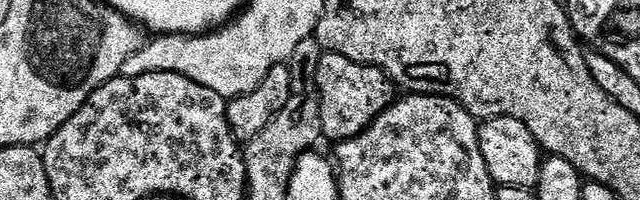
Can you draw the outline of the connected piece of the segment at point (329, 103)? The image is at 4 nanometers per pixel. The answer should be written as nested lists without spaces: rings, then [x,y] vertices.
[[[325,53],[314,75],[314,86],[320,89],[320,128],[325,139],[339,144],[358,136],[371,126],[372,121],[394,101],[393,83],[377,66],[352,62],[341,54]]]

